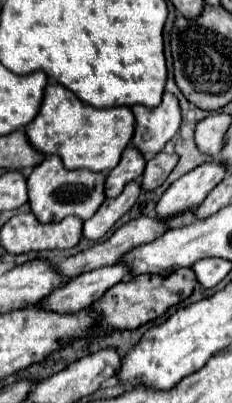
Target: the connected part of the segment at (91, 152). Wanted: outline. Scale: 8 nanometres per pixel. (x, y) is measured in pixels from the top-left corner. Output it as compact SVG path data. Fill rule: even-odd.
M50 83L44 91L44 101L36 119L26 125L26 135L32 147L46 155L60 155L66 169L90 169L90 171L112 171L122 157L122 151L132 139L132 111L130 107L108 107L96 109L82 103L72 91L60 87L60 83Z

